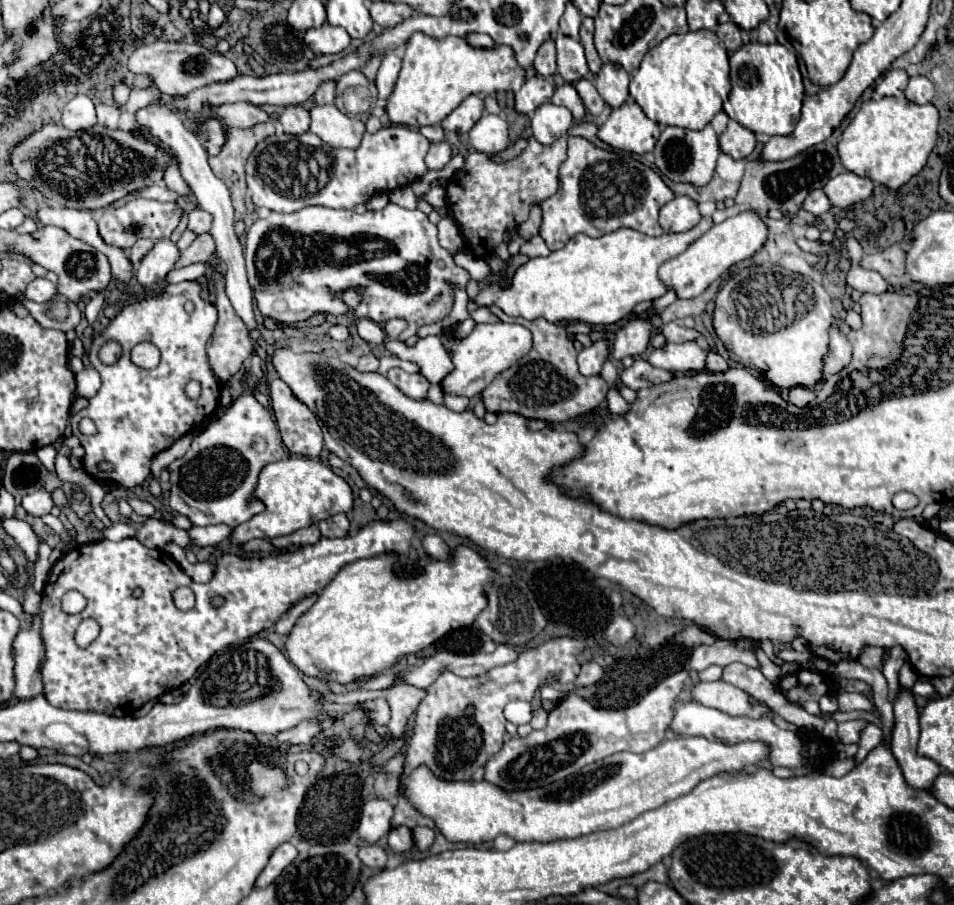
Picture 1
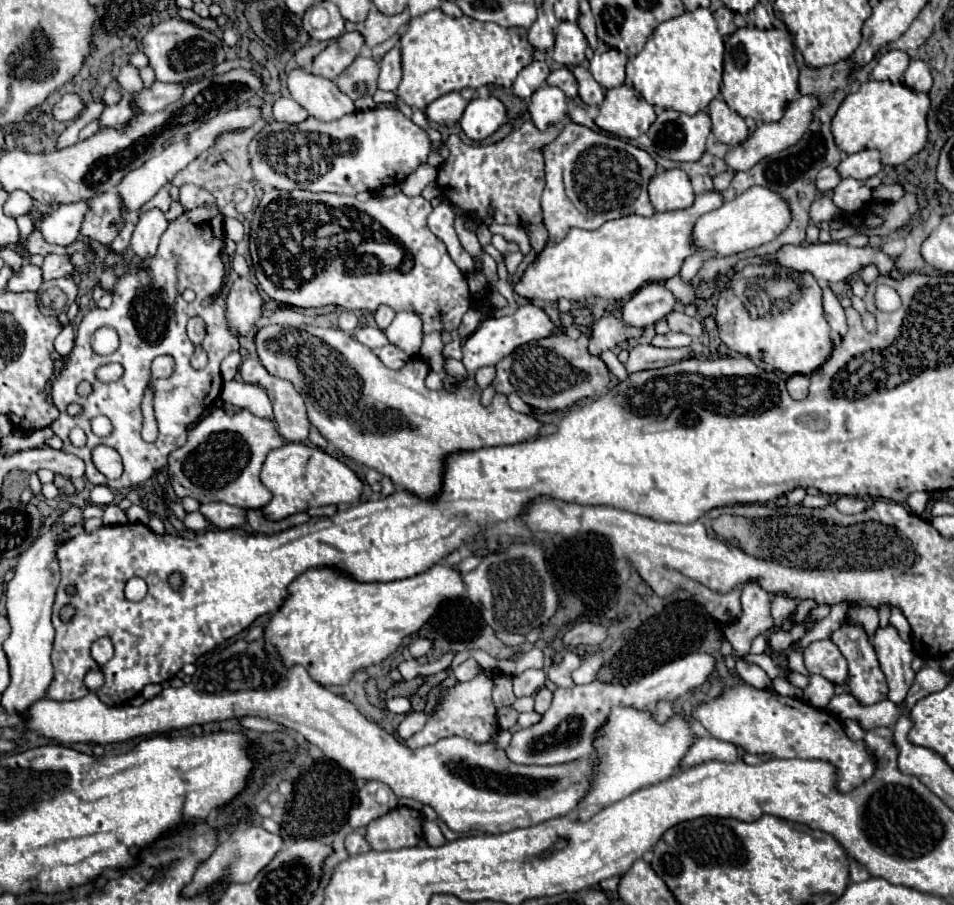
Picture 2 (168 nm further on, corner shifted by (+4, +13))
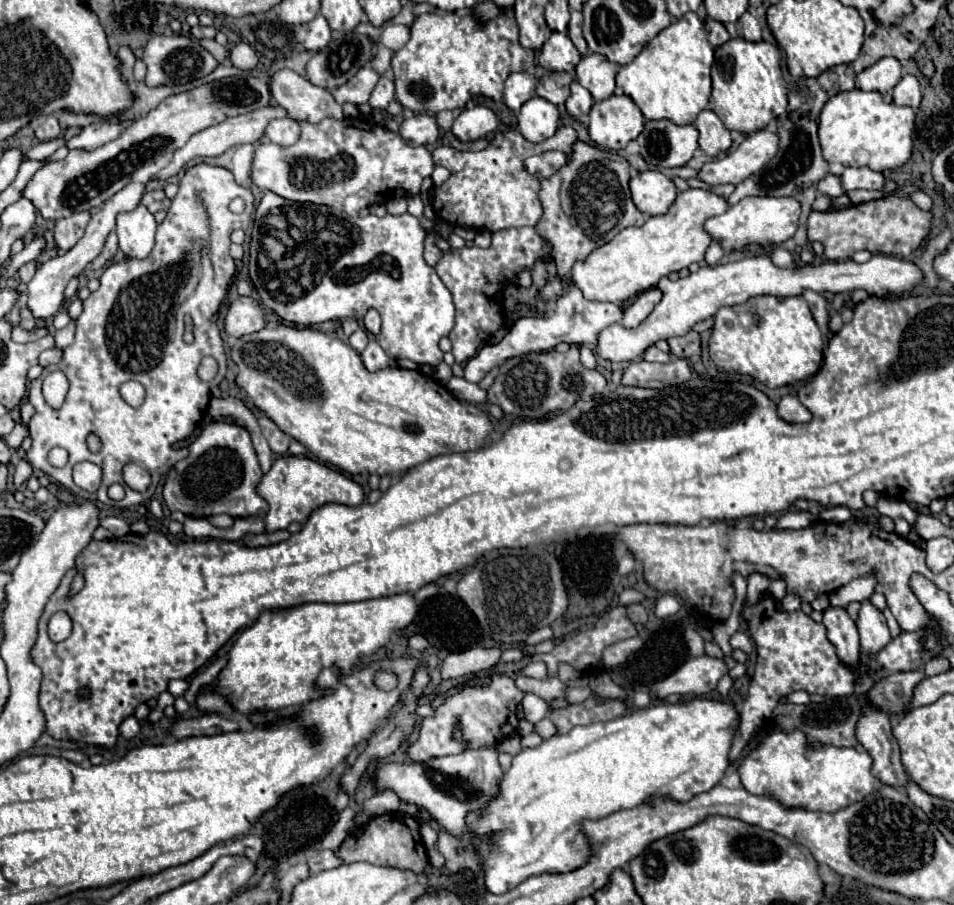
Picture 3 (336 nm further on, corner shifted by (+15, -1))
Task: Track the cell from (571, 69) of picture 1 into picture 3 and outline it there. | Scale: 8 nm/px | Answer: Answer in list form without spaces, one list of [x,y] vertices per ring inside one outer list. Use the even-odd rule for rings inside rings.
[[[553,32],[549,40],[543,44],[539,54],[539,64],[549,72],[569,72],[575,74],[575,66],[579,64],[581,56],[575,44],[569,40],[567,34]]]

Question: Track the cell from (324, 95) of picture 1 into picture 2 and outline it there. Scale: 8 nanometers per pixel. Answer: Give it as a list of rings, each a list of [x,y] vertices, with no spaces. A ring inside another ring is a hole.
[[[358,32],[342,34],[338,40],[332,40],[314,58],[314,64],[312,64],[310,72],[316,74],[316,76],[324,76],[328,80],[336,80],[338,74],[354,62],[362,44],[364,44],[364,38]]]

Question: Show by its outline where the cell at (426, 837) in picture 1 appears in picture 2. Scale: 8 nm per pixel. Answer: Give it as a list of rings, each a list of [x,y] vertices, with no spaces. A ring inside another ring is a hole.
[[[426,820],[426,822],[422,824],[422,832],[424,832],[424,842],[426,842],[428,846],[442,846],[442,844],[446,842],[436,822],[428,822],[428,820]]]

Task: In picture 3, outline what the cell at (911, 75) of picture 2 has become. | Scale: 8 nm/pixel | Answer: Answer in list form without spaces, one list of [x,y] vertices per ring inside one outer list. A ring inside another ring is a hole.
[[[911,74],[903,76],[901,82],[895,86],[893,90],[893,102],[897,106],[909,106],[913,110],[919,110],[919,104],[922,101],[921,88],[919,88],[919,80]]]

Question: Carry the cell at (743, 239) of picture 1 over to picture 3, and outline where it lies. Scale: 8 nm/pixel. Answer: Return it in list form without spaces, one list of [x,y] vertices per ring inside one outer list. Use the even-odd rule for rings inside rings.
[[[747,196],[731,206],[725,214],[709,218],[705,222],[705,230],[713,236],[713,240],[719,240],[727,252],[741,250],[747,244],[783,244],[795,234],[799,214],[801,204],[791,196]]]

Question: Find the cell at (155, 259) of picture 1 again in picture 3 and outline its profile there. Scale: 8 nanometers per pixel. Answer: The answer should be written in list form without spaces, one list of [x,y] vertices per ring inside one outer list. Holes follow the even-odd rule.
[[[139,204],[129,212],[121,212],[117,216],[115,228],[119,236],[119,248],[125,252],[125,256],[133,256],[139,260],[149,256],[155,244],[155,228],[157,222],[145,204]]]

